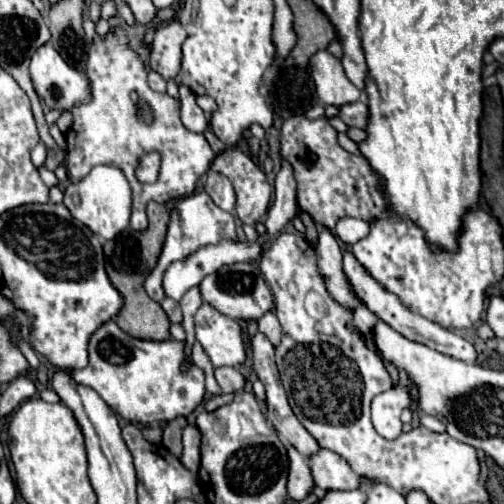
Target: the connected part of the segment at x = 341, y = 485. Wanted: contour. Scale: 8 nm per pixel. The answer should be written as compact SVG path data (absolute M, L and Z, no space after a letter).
M319 450L309 458L309 466L315 484L323 490L353 490L361 486L359 476L349 468L349 464L331 450Z

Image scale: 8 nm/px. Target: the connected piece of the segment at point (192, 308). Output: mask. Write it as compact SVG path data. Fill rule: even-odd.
M195 286L191 288L179 302L183 314L183 328L185 328L185 332L187 332L187 348L185 348L187 354L189 354L189 350L191 350L191 344L195 342L194 315L197 308L203 303L201 294L199 293L199 287Z

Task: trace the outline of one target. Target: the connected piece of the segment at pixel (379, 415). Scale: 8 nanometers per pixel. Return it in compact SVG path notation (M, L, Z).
M397 384L395 388L377 394L371 402L371 418L375 430L388 439L400 436L403 426L401 412L409 408L409 404L411 404L409 388L403 384Z

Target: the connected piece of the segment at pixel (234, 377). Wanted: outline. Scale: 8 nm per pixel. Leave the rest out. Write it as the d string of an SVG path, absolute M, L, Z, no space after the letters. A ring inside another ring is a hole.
M227 366L215 368L215 378L217 378L221 390L229 392L229 394L243 390L243 386L245 386L245 378L237 368L227 368Z

